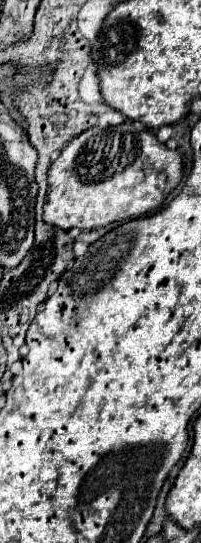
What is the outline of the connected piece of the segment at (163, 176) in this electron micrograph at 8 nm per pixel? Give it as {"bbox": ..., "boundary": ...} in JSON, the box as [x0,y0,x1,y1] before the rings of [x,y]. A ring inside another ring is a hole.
{"bbox":[43,119,183,229],"boundary":[[[125,119],[113,127],[91,127],[71,139],[47,173],[49,193],[43,221],[59,229],[99,229],[115,221],[129,221],[159,209],[183,179],[179,151],[167,149],[157,137],[141,129],[139,121]]]}

